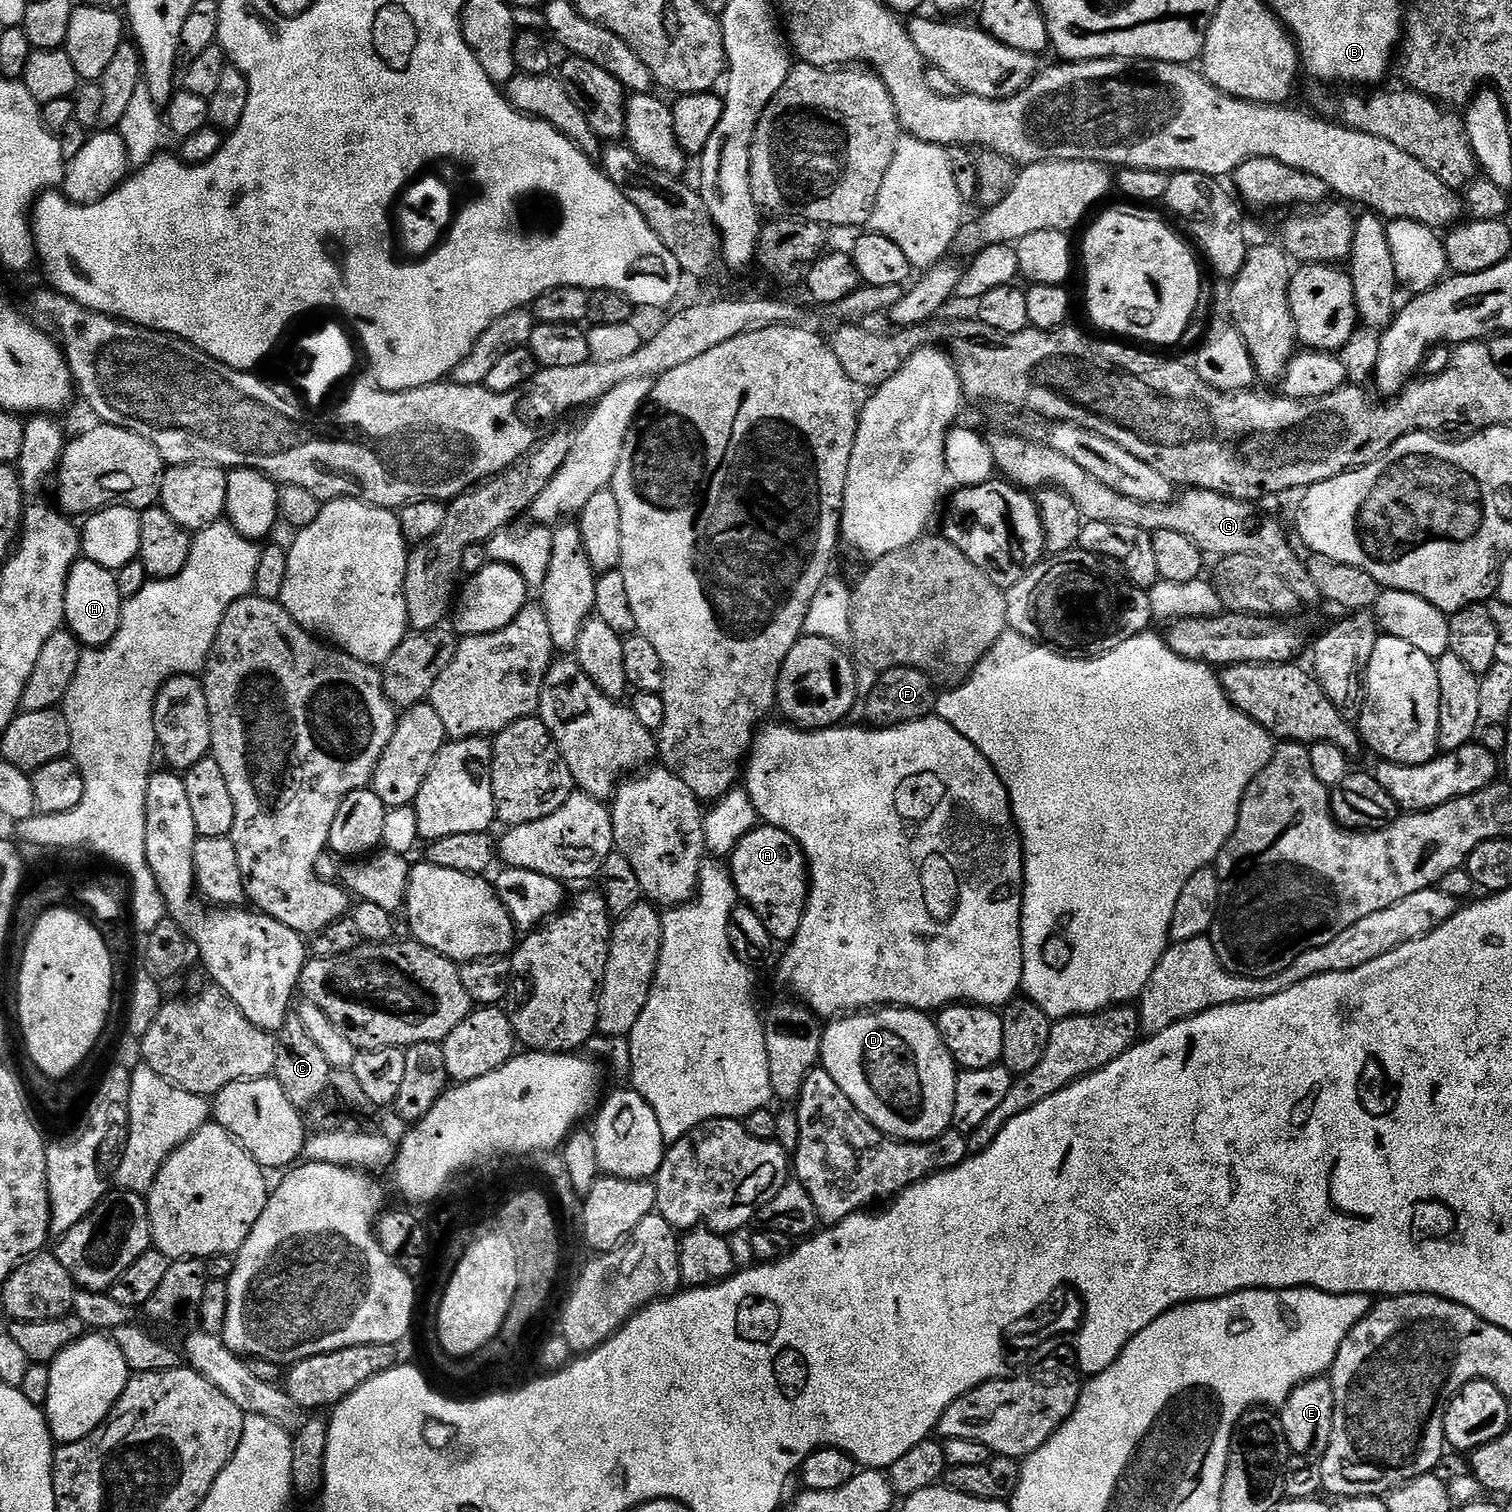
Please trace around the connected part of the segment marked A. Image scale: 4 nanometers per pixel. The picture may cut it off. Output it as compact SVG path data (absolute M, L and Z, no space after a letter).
M757 826L738 842L730 857L730 871L737 897L762 918L773 941L792 941L802 926L810 887L808 860L797 840L781 828Z

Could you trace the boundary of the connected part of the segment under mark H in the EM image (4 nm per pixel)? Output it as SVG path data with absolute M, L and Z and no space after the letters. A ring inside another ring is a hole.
M83 558L76 561L67 578L64 619L69 631L85 647L104 647L113 640L121 622L124 598L118 592L115 573Z

